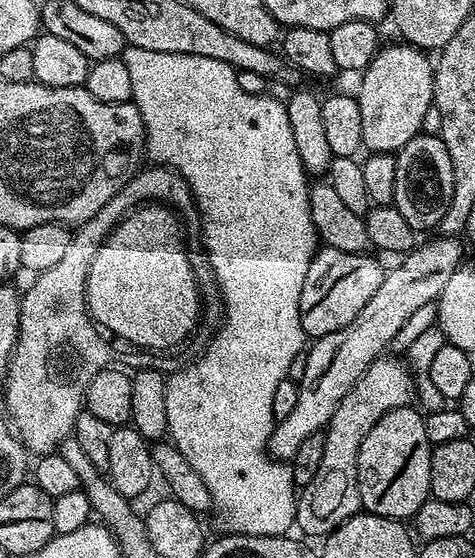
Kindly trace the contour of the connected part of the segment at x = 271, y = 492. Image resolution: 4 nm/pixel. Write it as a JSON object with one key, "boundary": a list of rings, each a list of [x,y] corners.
{"boundary":[[[128,45],[123,54],[124,62],[130,74],[130,91],[132,92],[132,104],[138,107],[138,111],[142,115],[142,123],[144,124],[144,152],[147,160],[153,165],[166,165],[173,169],[178,175],[182,175],[182,179],[186,179],[186,183],[192,192],[195,212],[200,213],[200,233],[204,236],[204,249],[208,252],[208,265],[212,268],[212,273],[216,276],[216,285],[220,288],[220,297],[224,300],[224,326],[216,333],[216,338],[208,345],[208,350],[197,359],[196,362],[185,364],[184,368],[179,369],[176,373],[171,374],[166,380],[166,423],[168,424],[168,437],[171,444],[175,445],[176,450],[183,455],[186,463],[190,463],[190,467],[194,467],[194,471],[198,471],[198,475],[202,479],[202,483],[206,483],[206,487],[212,496],[212,503],[215,512],[220,512],[220,521],[225,525],[225,530],[228,533],[245,533],[246,535],[254,535],[255,537],[283,537],[295,526],[296,523],[296,503],[298,500],[298,486],[295,479],[292,477],[291,468],[283,461],[273,459],[266,452],[268,441],[272,438],[272,430],[276,424],[274,419],[274,390],[278,387],[278,383],[286,380],[290,371],[290,363],[293,361],[294,355],[305,352],[306,338],[302,331],[302,323],[300,322],[300,296],[302,295],[302,283],[306,283],[306,271],[310,271],[310,263],[314,259],[318,248],[318,238],[316,236],[316,228],[314,227],[314,219],[310,219],[310,203],[308,202],[308,187],[310,178],[302,167],[302,159],[298,159],[298,147],[294,147],[294,134],[290,128],[290,115],[286,115],[286,104],[283,100],[280,101],[276,97],[270,97],[267,92],[262,94],[247,94],[238,87],[238,79],[236,78],[237,70],[231,65],[222,63],[218,59],[206,59],[206,55],[174,55],[170,51],[142,51],[142,47],[134,47]]]}

